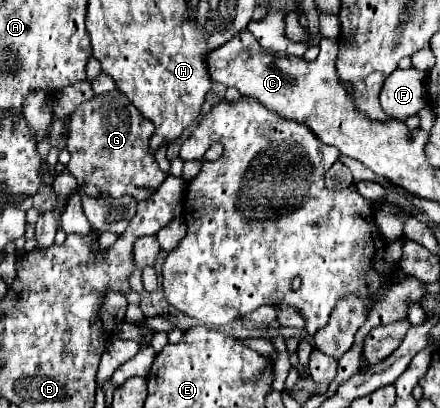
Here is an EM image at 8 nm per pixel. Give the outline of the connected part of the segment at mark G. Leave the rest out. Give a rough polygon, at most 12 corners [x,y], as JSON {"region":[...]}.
{"region":[[113,90],[71,114],[67,170],[137,202],[167,178],[153,122]]}

